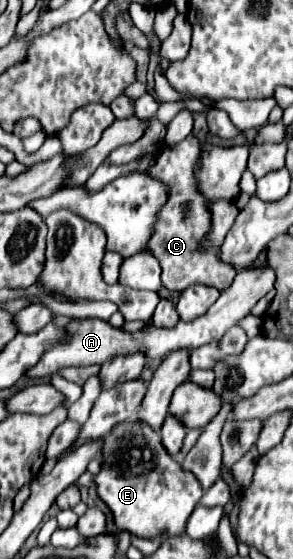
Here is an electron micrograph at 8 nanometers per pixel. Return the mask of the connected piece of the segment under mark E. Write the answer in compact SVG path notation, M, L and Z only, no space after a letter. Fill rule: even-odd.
M143 421L119 423L103 437L101 453L113 453L113 461L103 463L93 481L97 495L113 513L117 529L147 539L163 531L171 535L185 533L185 523L199 503L203 489L195 475L185 471L163 447L161 431L153 431Z

